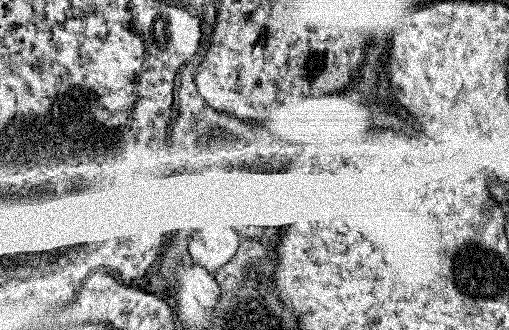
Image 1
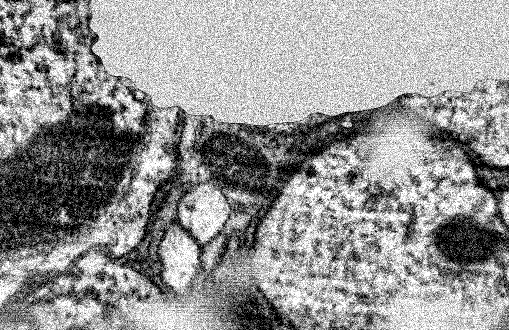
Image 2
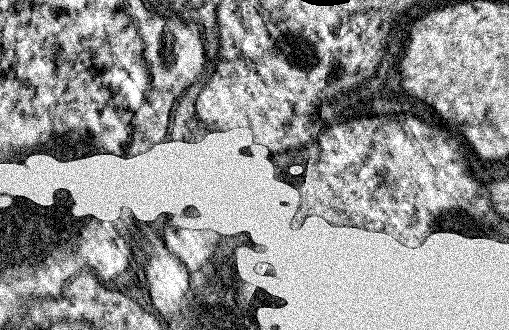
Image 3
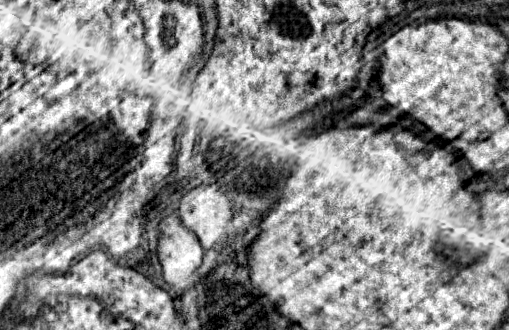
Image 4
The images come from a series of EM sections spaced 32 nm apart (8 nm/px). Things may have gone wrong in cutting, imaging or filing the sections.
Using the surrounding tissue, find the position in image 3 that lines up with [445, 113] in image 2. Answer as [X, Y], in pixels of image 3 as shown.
[448, 96]

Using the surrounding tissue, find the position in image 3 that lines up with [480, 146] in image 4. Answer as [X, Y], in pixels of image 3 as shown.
[483, 131]

